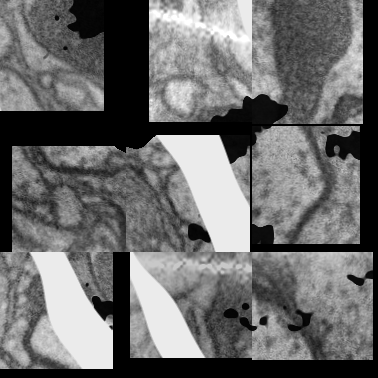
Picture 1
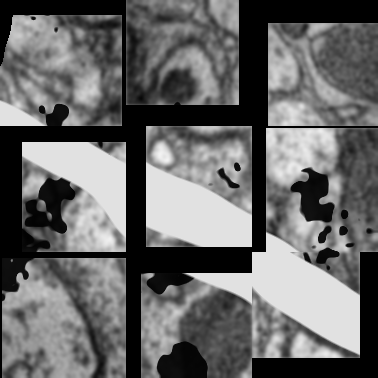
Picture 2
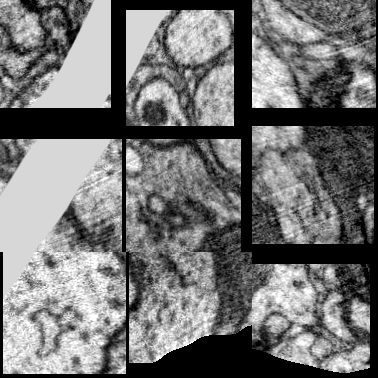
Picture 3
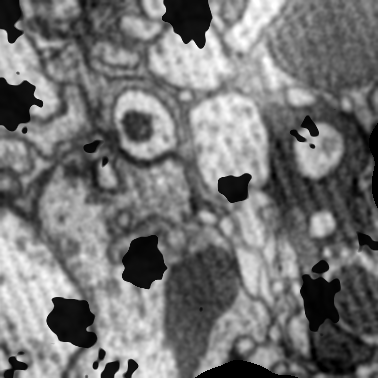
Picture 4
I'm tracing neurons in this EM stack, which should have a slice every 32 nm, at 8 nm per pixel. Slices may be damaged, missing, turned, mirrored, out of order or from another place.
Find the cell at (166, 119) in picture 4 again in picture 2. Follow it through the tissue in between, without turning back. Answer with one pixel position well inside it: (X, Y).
(185, 93)

